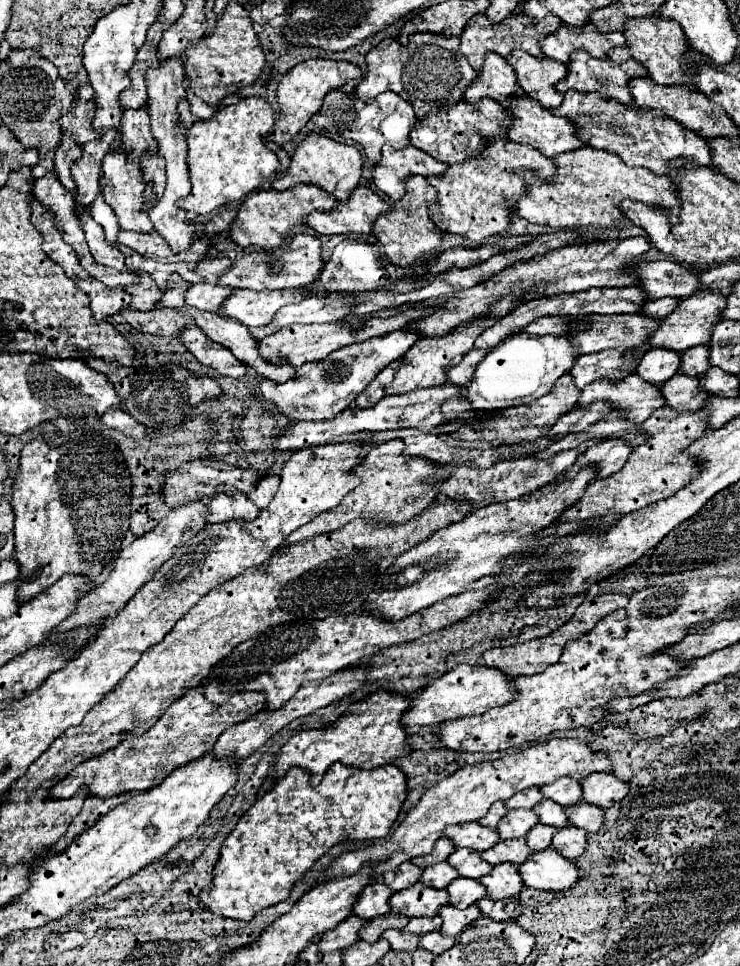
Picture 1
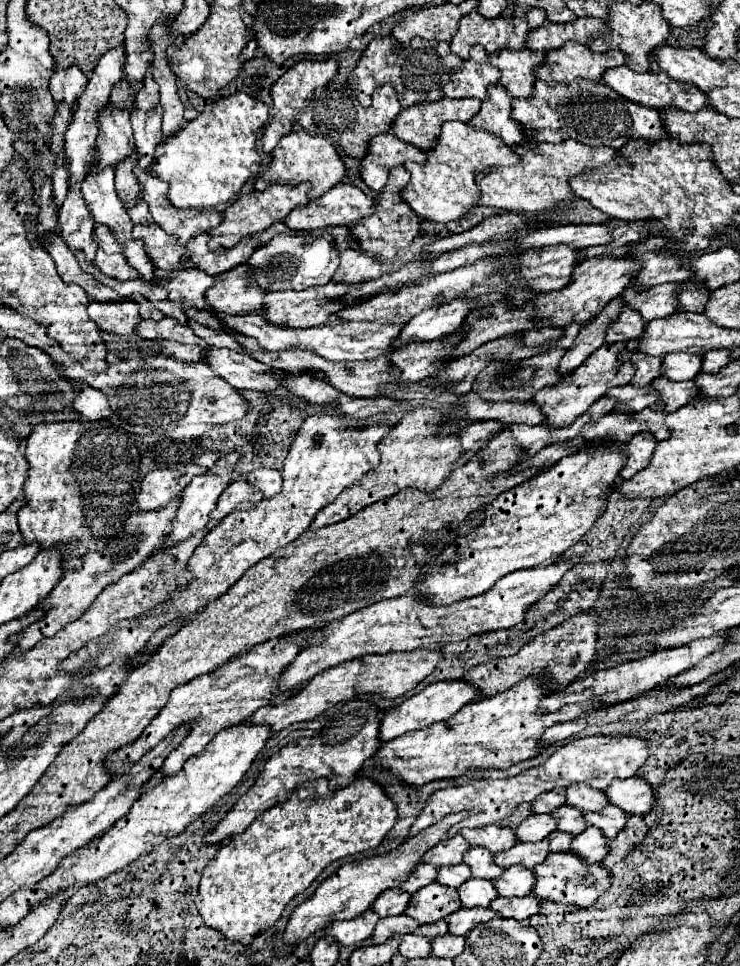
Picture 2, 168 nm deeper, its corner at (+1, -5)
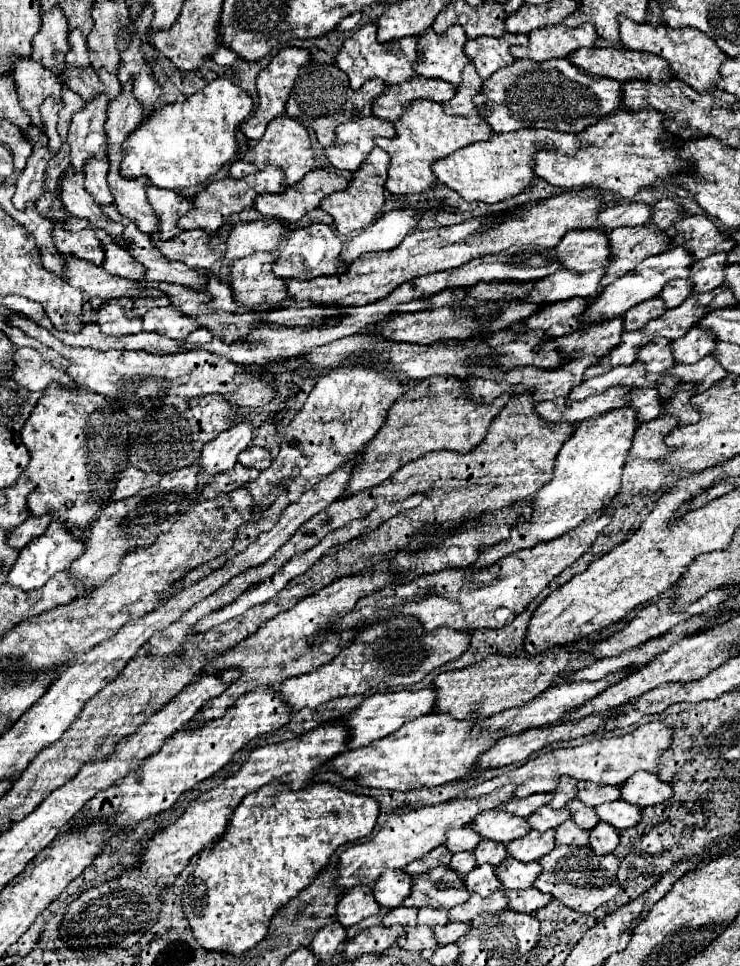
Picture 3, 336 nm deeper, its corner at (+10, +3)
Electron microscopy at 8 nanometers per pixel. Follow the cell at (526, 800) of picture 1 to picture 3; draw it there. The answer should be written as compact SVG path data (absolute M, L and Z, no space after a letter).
M563 777L563 783L553 791L553 809L565 809L571 799L577 797L577 779L573 777Z

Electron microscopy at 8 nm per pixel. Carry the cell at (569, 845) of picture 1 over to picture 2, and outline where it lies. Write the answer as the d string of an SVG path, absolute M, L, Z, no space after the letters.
M586 827L582 833L574 835L572 845L570 845L570 853L580 857L584 863L592 865L602 861L602 857L606 855L606 843L602 831L598 831L598 827Z

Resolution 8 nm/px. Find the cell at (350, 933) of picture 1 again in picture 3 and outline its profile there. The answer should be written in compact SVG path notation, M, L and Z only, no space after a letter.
M353 887L341 897L337 905L337 919L343 927L351 927L365 917L377 915L379 911L381 911L381 905L377 905L377 899L371 887Z

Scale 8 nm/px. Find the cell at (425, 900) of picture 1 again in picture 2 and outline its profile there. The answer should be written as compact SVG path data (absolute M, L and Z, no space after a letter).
M430 883L410 897L410 903L404 913L422 925L422 923L440 921L446 915L458 911L460 907L462 905L460 905L456 889Z

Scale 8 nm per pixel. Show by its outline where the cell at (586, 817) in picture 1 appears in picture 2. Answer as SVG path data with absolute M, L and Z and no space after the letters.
M614 805L604 807L600 813L586 813L584 819L588 825L598 827L606 839L616 837L618 831L622 831L626 825L626 813L618 811L618 807L614 807Z

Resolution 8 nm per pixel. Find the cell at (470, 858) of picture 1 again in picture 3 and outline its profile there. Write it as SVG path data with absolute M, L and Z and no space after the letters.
M483 839L477 847L475 847L475 857L477 857L477 865L483 863L491 863L491 865L501 865L509 855L505 851L505 843L495 843L489 839Z

